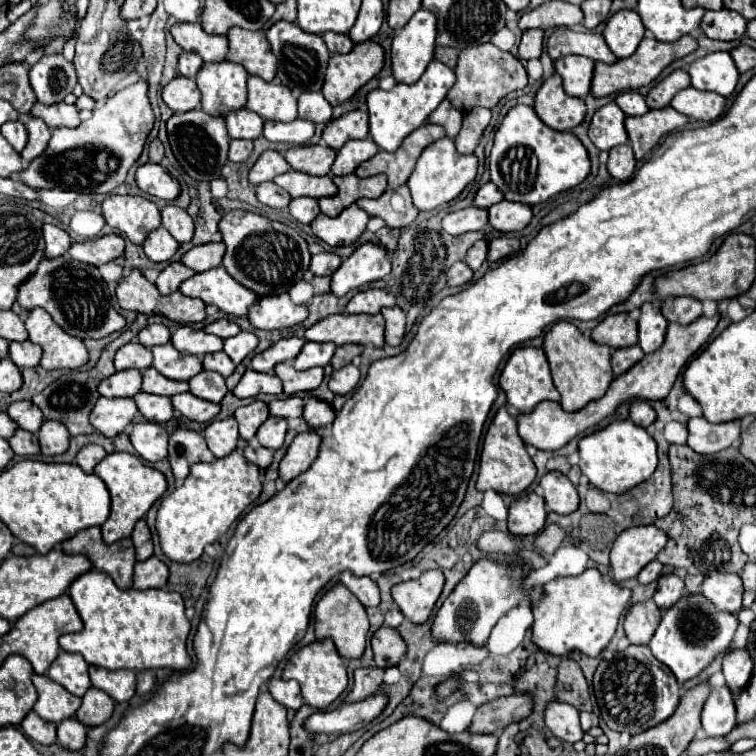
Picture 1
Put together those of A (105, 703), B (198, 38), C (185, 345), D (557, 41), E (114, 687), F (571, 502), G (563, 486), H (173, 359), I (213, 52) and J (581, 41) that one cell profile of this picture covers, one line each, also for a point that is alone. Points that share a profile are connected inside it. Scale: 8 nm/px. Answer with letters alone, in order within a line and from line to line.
A
B I
C
D J
E
F G
H

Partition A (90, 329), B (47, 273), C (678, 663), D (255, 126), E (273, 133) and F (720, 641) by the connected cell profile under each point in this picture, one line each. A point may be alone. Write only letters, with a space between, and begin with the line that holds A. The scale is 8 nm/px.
A B
C F
D
E

